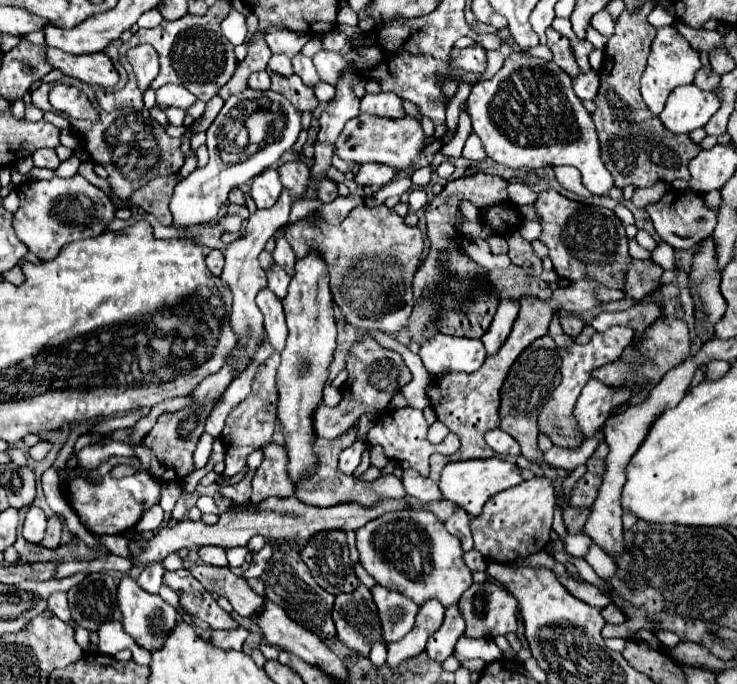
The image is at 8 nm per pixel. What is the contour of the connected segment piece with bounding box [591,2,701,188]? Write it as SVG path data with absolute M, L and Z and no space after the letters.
M653 2L637 10L623 10L615 24L615 34L605 46L605 60L599 70L601 88L595 98L595 112L591 114L593 124L599 134L601 160L605 168L615 178L615 186L635 186L647 188L657 182L675 182L689 178L689 160L701 152L701 144L695 144L689 134L671 134L661 126L659 116L647 110L647 104L639 92L639 78L645 70L651 40L655 38L655 28L649 24L647 16L655 8Z

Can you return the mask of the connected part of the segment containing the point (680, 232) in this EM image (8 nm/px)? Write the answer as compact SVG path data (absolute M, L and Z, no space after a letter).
M669 188L659 202L647 204L645 212L653 220L653 226L661 236L661 240L671 244L675 250L695 248L701 240L709 238L717 226L717 214L719 214L719 210L709 208L705 204L705 194L699 194L691 188L683 188L683 190Z

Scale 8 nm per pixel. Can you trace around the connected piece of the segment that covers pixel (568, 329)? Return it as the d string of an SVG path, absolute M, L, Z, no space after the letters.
M567 316L567 318L563 318L561 326L563 326L563 332L565 332L567 336L571 336L571 338L577 338L577 336L581 334L581 330L583 330L583 322L581 322L577 316Z

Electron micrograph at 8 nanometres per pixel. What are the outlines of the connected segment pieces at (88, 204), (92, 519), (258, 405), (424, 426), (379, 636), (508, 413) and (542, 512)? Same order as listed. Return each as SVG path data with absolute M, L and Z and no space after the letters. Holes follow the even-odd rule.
M75 174L73 178L27 180L17 188L17 192L21 204L13 216L13 230L17 238L29 238L29 250L39 260L53 260L69 242L103 234L117 212L103 190L99 190L79 174Z
M113 456L107 462L103 462L97 470L93 470L93 478L95 478L93 482L73 480L65 486L65 492L67 492L67 498L71 500L77 516L81 518L81 522L97 534L123 534L125 530L133 528L141 520L141 516L159 502L159 496L161 496L161 484L147 472L139 470L137 458ZM115 464L129 464L137 472L133 476L115 480L109 476L109 472Z
M271 354L271 358L267 358L267 362L263 362L263 366L259 366L255 380L253 380L253 390L251 394L229 414L227 424L223 428L221 440L225 444L225 476L233 476L235 472L241 472L247 456L253 450L259 450L263 444L271 442L271 434L277 422L277 402L279 402L279 388L277 388L277 368L279 368L281 356L279 354Z
M401 408L401 410L387 410L383 412L375 426L371 428L371 432L367 434L367 442L369 444L381 444L385 454L391 458L391 460L397 460L397 462L407 462L413 470L417 470L421 476L429 476L429 456L439 452L439 454L455 454L459 450L459 438L455 434L449 432L449 436L441 442L441 444L431 444L427 440L427 430L429 430L429 424L423 416L421 410L417 408Z
M359 584L355 592L335 598L333 622L337 626L337 638L365 658L369 656L373 642L385 642L373 596L363 584Z
M545 334L539 340L535 340L531 346L527 346L521 352L521 358L513 362L503 386L501 386L501 408L499 408L499 428L507 434L511 434L519 446L521 446L521 454L529 460L529 462L539 462L543 460L543 454L537 450L537 418L539 418L539 410L543 408L543 402L547 402L547 398L551 396L551 392L559 386L559 370L561 370L561 358L559 358L559 350L555 340Z
M533 476L531 480L523 480L519 486L511 486L495 494L495 498L491 498L487 506L483 506L483 514L471 520L475 548L487 562L499 564L515 562L517 558L545 550L545 546L549 544L555 502L555 484L547 476Z

